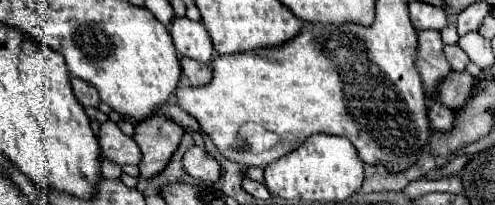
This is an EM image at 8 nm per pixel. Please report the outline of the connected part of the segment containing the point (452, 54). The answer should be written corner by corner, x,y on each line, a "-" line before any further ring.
454,44
454,46
444,46
444,56
446,56
446,60
452,64
454,70
464,70
466,64
470,62
468,56
458,48
458,44

